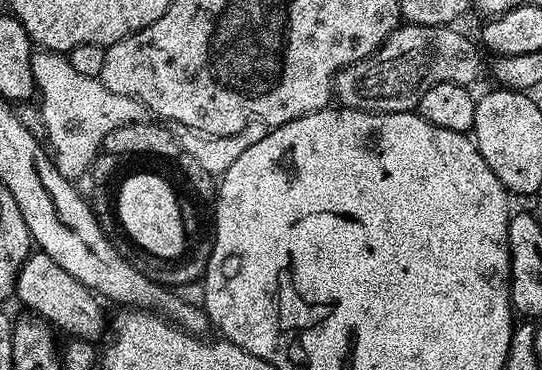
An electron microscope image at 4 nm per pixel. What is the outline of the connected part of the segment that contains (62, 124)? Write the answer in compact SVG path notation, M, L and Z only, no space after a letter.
M36 51L32 55L32 70L38 99L43 99L37 107L43 115L45 140L57 170L66 180L75 182L78 176L88 175L110 131L148 119L149 113L141 101L113 94L99 79L85 78L85 74L69 66L62 52Z

